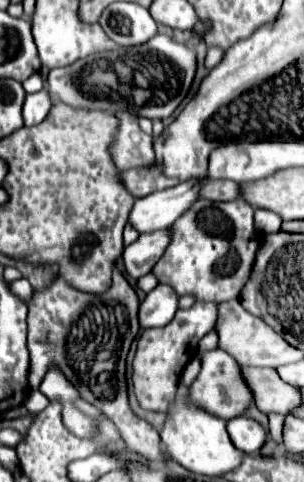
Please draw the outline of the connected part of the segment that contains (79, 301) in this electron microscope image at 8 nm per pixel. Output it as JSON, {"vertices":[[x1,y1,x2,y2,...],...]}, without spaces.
{"vertices":[[113,266,113,284,111,284,111,288,101,292,101,294,81,292,81,290,73,288,65,278,55,276,53,282,47,288,35,290,28,303,27,348,31,362,29,362,27,382,29,382,29,388,35,390,41,384,41,380,45,378,45,374,49,372,49,368,55,366,77,388,77,392,83,400,87,400,89,404,99,408,117,426,117,430,119,430,119,434,125,440,129,450,145,456,155,466,163,466,169,460,169,456,165,454,165,450,161,446,159,432,147,420,139,418,129,406,125,366,127,366,127,354,131,350,131,344,133,344,133,340,137,338,137,334,141,330,139,306,141,306,141,300,139,300,135,288,127,282,127,278,123,276,123,272,117,266]]}

